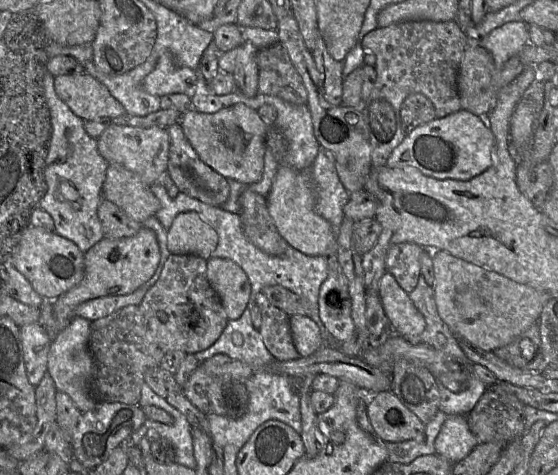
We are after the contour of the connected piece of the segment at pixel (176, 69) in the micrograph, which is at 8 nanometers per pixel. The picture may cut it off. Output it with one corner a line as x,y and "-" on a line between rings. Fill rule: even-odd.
169,51
160,55
154,70
143,81
143,89
158,97
179,93
192,98
196,86
197,71
177,66

